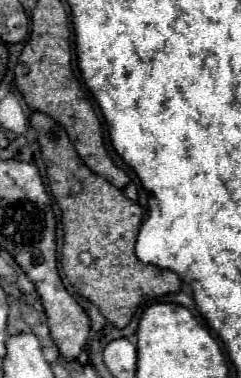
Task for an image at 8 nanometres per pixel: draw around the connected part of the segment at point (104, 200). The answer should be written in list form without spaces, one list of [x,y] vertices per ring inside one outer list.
[[[34,112],[30,124],[38,134],[50,192],[62,210],[62,268],[74,290],[96,304],[116,328],[128,326],[140,306],[154,302],[164,294],[180,292],[182,280],[174,272],[144,264],[134,254],[134,244],[144,218],[142,208],[80,160],[66,130],[62,130],[56,120],[42,112]]]

